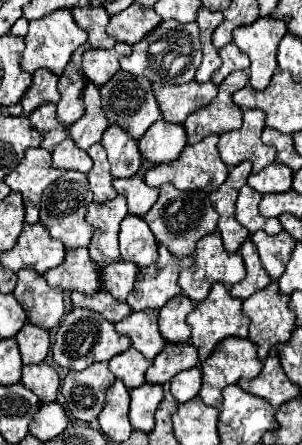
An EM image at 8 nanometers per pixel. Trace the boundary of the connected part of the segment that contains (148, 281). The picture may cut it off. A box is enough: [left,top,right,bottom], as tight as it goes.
[128,246,194,312]

